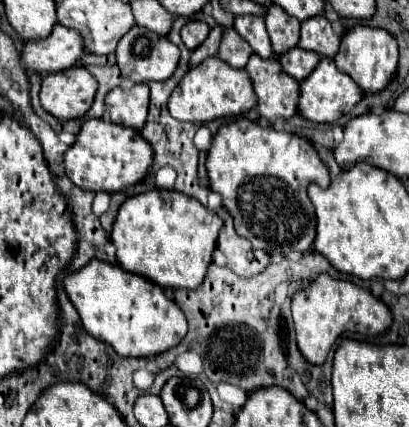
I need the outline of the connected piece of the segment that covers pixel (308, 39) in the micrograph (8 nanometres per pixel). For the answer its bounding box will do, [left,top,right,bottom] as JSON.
[299,17,341,57]

